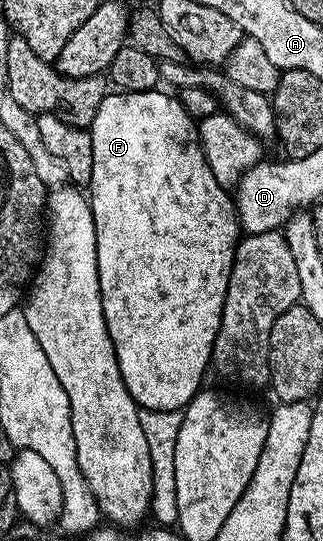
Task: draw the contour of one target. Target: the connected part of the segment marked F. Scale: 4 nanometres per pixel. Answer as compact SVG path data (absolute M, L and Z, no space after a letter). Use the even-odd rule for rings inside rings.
M160 89L124 91L116 94L120 95L109 93L102 100L100 111L94 117L90 128L94 153L90 206L96 226L96 260L100 278L102 313L106 317L106 329L110 333L110 341L116 350L122 381L137 408L146 411L179 411L187 407L191 399L196 396L196 392L201 390L203 371L211 364L212 343L220 328L220 318L228 292L228 279L232 276L232 263L236 259L236 249L242 235L242 228L233 196L215 180L212 166L204 157L203 146L197 142L197 120L188 114L183 102L179 98L171 99L170 96L163 95Z

